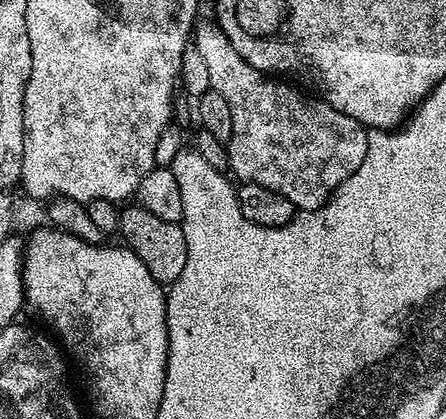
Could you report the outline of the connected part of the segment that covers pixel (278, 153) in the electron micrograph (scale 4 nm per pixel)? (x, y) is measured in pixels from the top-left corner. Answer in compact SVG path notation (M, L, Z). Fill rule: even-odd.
M215 22L197 23L194 29L194 47L198 54L202 54L210 70L210 89L222 94L230 106L233 136L226 143L226 147L228 168L237 181L266 186L266 190L282 194L282 198L292 203L293 209L311 210L321 208L332 191L342 186L342 182L346 182L346 178L350 178L350 174L354 174L354 170L362 166L362 158L366 158L369 129L359 124L354 117L334 110L334 106L330 106L327 99L304 97L290 85L283 84L280 81L283 79L269 78L254 66L250 66L250 62L246 62L238 54L238 50L230 46L230 40Z

